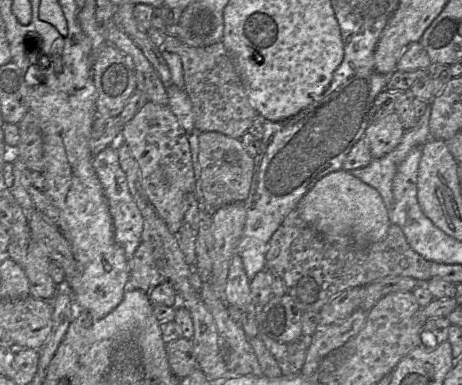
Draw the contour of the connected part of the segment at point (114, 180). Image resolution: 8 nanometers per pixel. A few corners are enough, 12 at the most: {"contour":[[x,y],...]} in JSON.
{"contour":[[117,148],[93,158],[113,219],[114,240],[131,261],[144,219]]}

